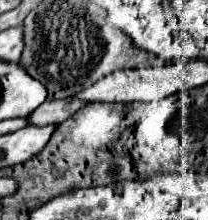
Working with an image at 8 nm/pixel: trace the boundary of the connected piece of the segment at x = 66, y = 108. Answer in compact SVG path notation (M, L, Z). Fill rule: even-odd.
M72 97L68 99L60 99L60 101L46 101L42 103L32 115L28 115L28 125L36 125L36 127L44 127L44 125L58 125L64 119L68 119L74 111L78 111L80 107L84 107L86 103L80 103Z

